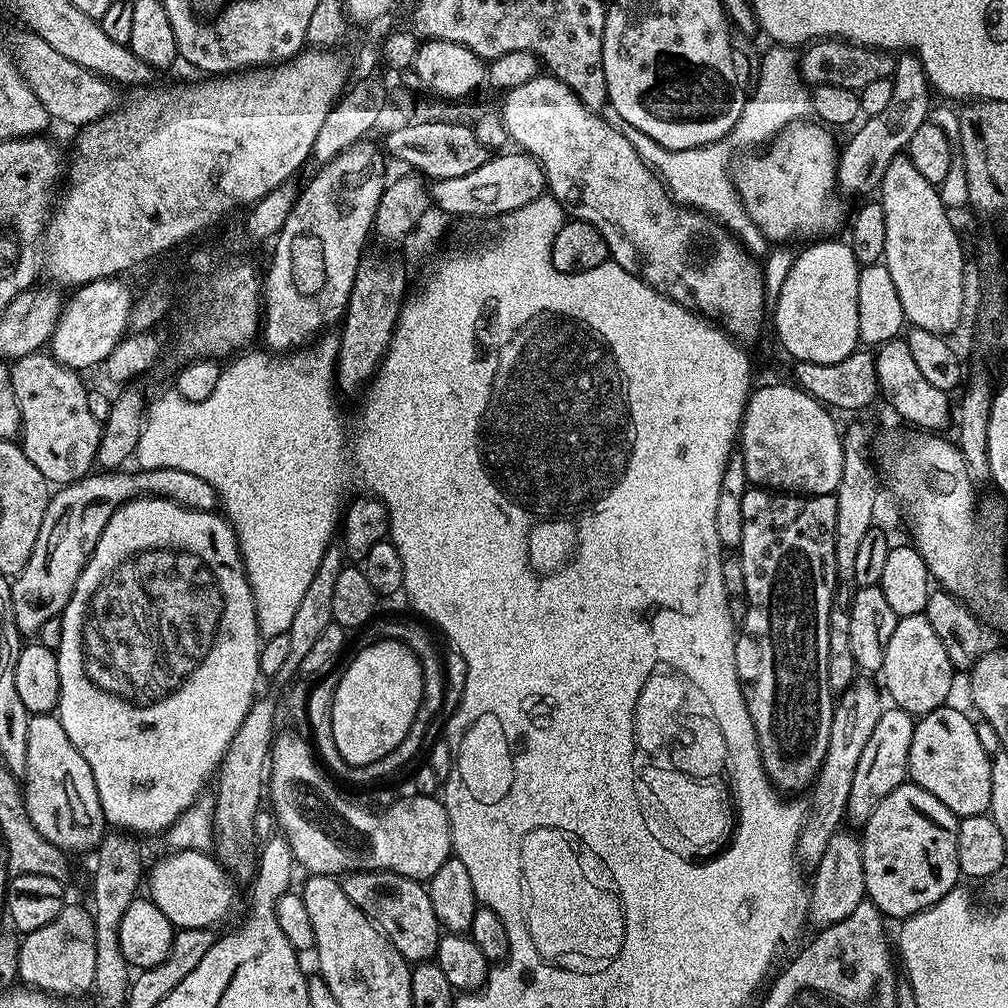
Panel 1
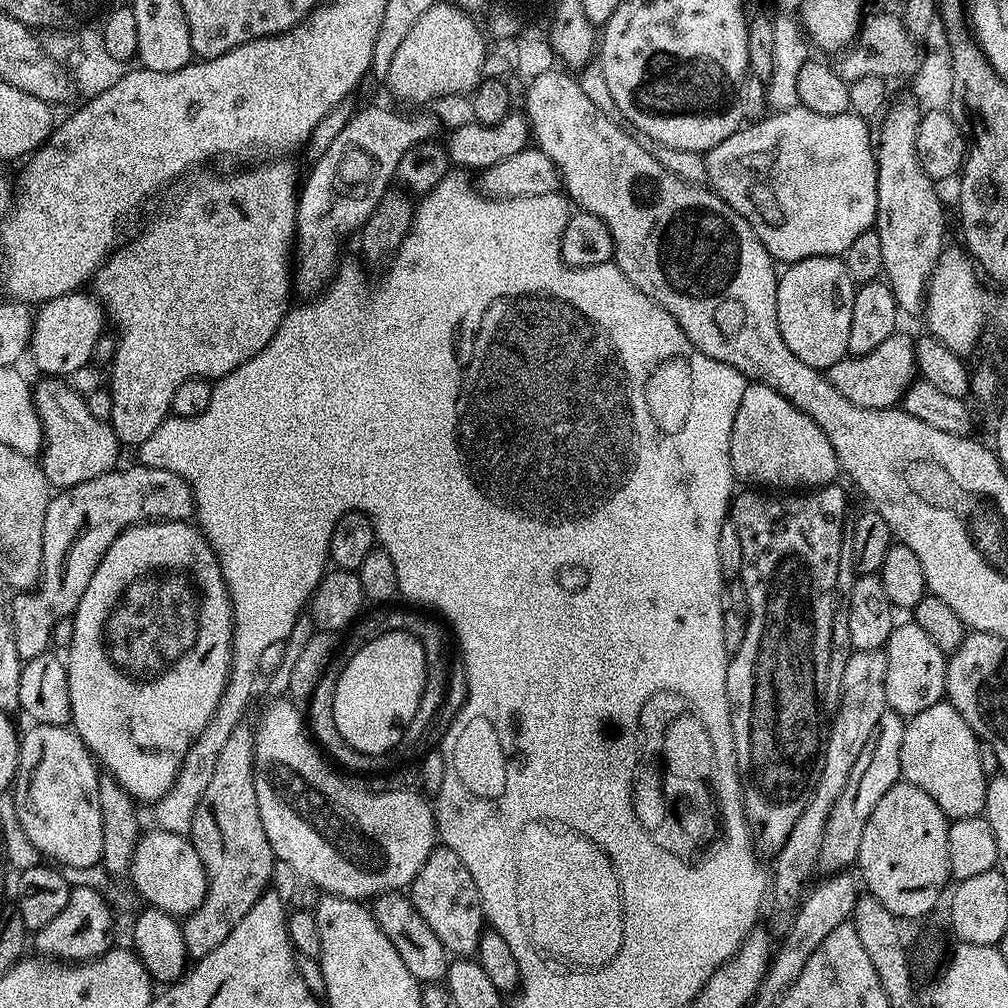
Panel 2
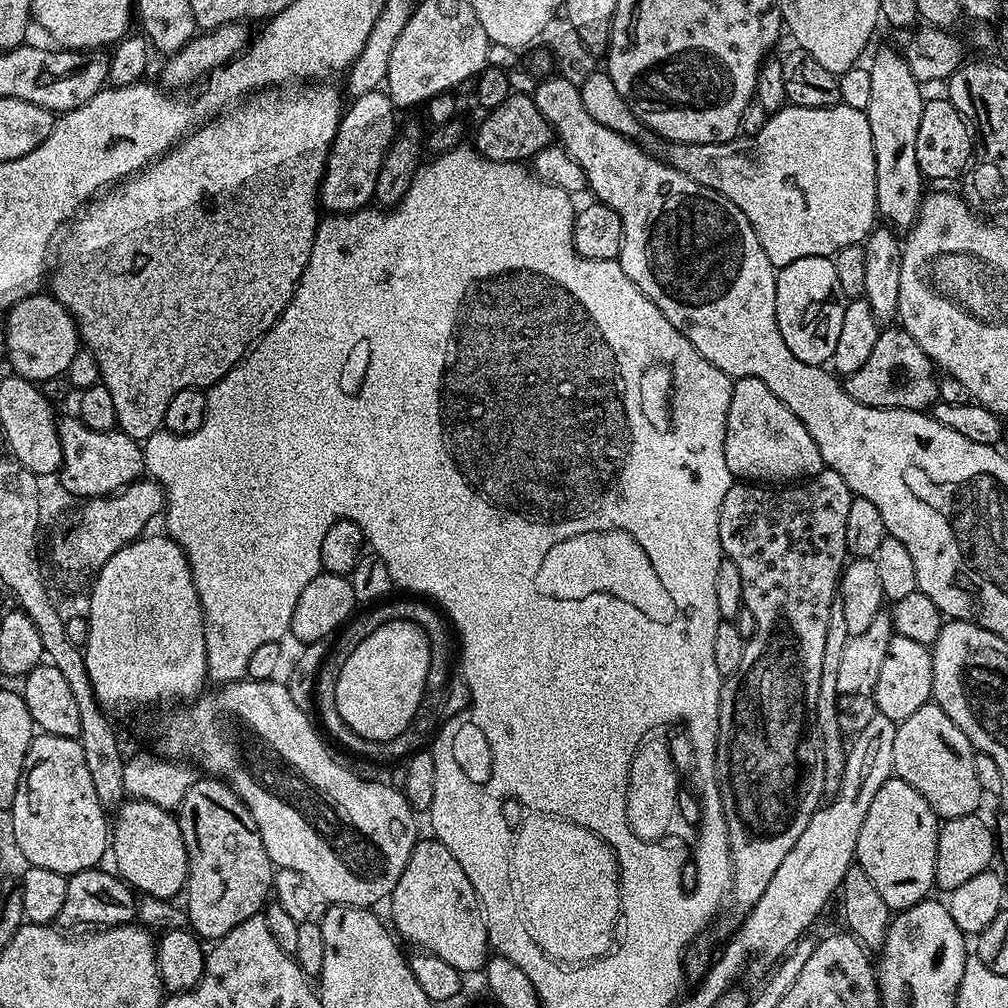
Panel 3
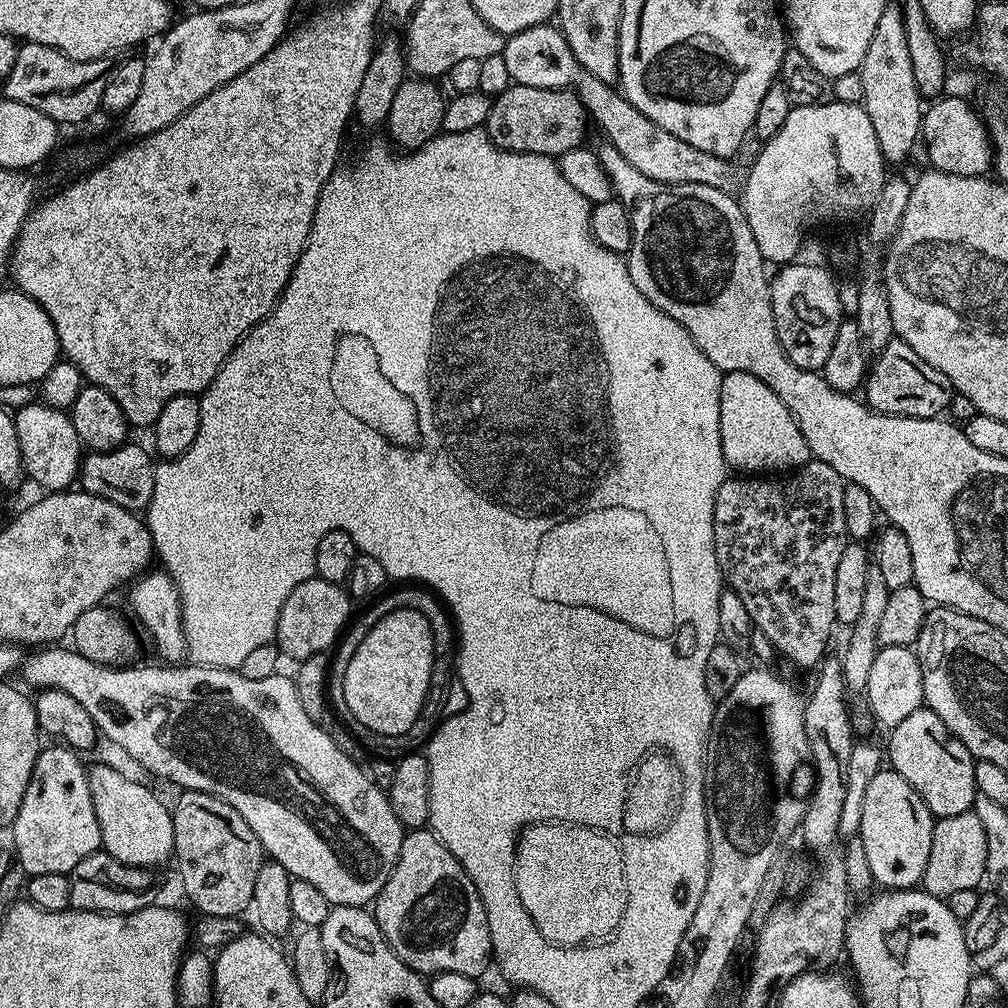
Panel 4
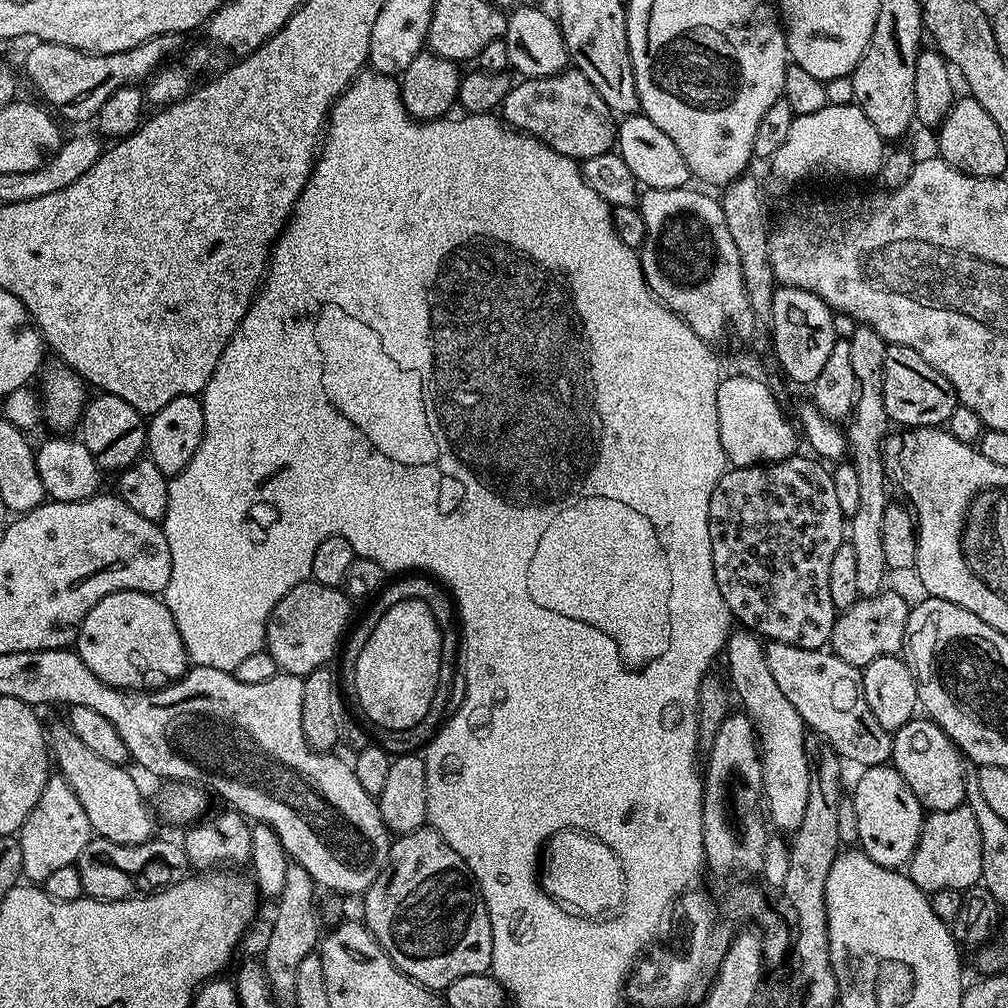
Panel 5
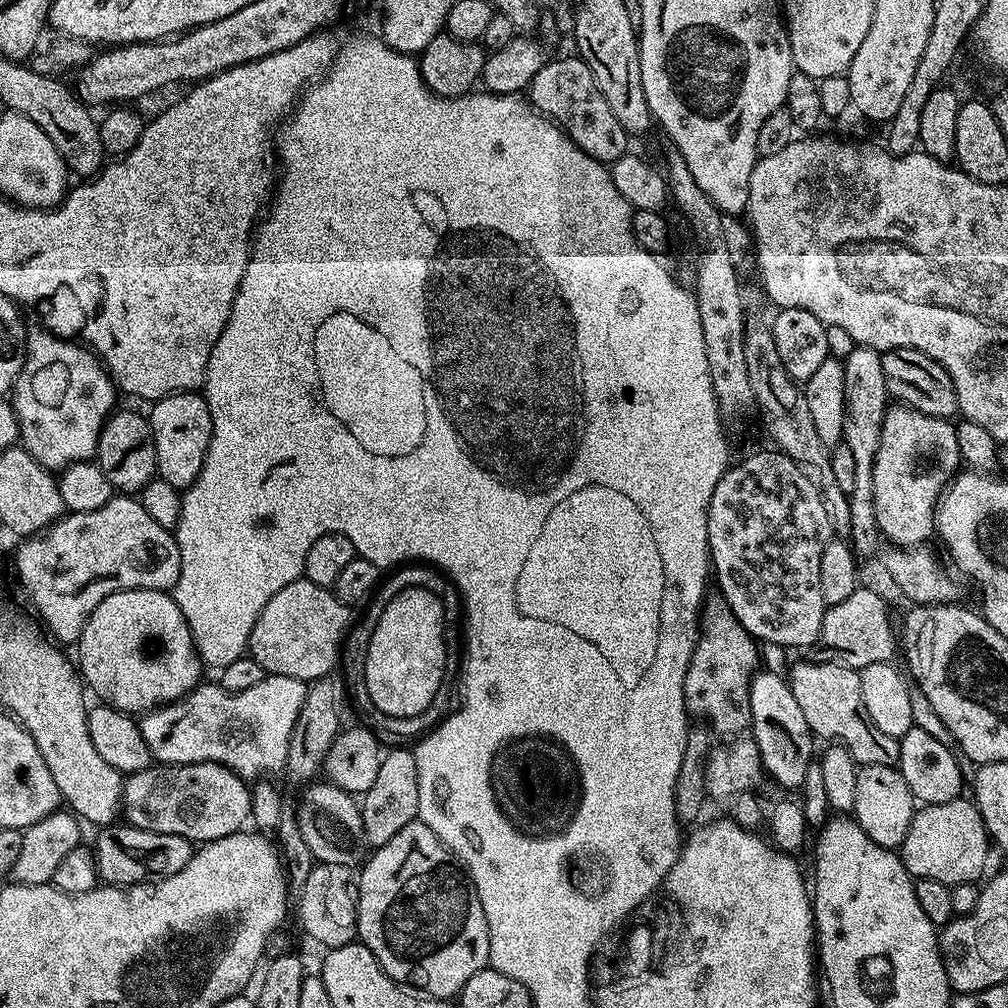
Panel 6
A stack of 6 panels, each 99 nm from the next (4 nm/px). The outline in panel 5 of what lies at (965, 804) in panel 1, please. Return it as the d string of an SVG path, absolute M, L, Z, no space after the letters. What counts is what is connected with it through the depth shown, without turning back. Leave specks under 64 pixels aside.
M913 718L897 728L892 738L891 767L928 812L954 810L965 803L966 760L951 738L933 720Z

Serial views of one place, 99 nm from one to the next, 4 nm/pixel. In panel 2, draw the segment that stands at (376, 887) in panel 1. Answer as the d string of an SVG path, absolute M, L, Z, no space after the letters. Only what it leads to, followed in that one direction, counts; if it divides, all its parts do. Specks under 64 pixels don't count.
M403 891L383 892L371 901L370 907L373 918L380 924L382 934L390 938L390 943L394 950L398 950L406 970L410 970L410 974L414 974L414 978L419 980L421 985L438 984L447 977L450 954L442 946L438 934L434 934L430 926L426 926L426 918L418 914L411 899Z

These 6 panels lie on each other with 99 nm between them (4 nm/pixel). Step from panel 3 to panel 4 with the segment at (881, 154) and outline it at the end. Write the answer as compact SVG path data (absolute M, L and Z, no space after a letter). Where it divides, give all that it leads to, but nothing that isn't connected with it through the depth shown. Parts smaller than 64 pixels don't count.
M890 2L886 10L882 10L882 18L878 18L874 38L870 38L866 58L858 71L864 91L862 106L874 125L874 135L878 137L885 161L906 159L922 136L922 97L914 82L914 70L910 70L904 9L899 3Z

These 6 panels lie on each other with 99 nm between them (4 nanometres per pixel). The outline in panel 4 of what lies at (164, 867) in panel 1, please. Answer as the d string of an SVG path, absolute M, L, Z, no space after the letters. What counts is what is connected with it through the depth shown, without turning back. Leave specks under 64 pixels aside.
M99 762L93 764L88 768L88 781L103 851L118 858L118 862L135 868L156 870L159 864L167 860L169 863L174 856L174 822L169 805L164 805L147 783L127 779Z

